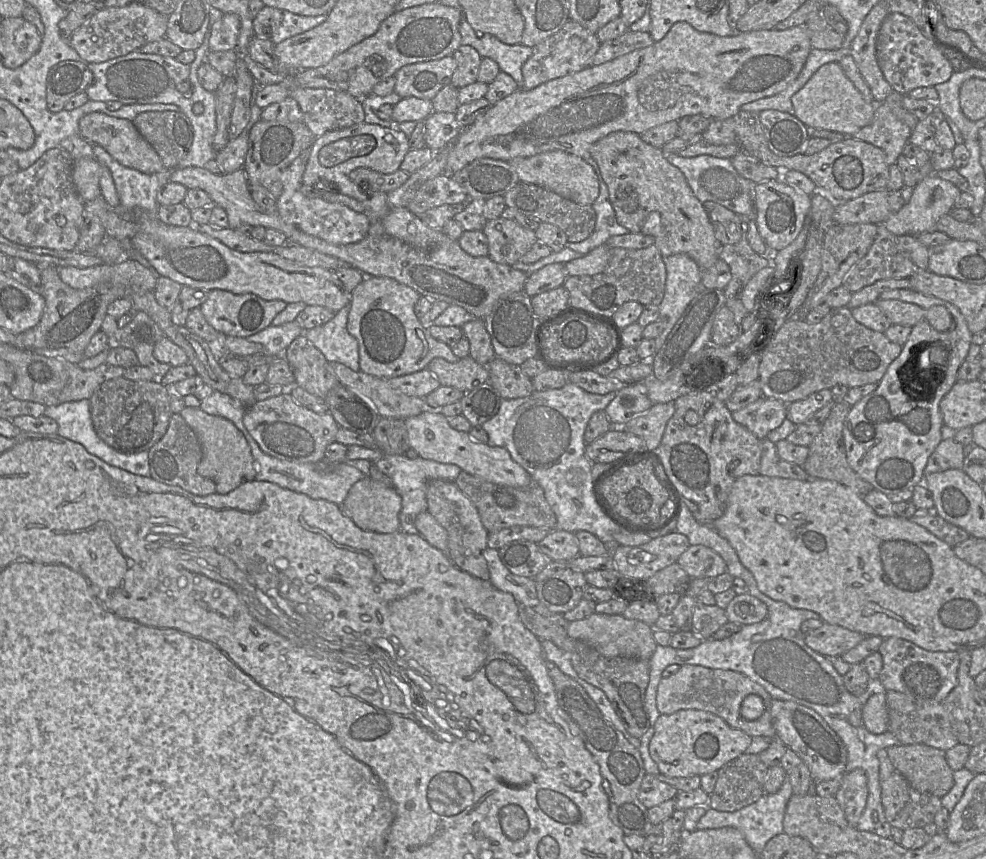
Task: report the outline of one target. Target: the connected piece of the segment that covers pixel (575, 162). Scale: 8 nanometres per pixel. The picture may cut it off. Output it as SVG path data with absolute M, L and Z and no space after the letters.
M561 150L547 151L531 157L509 161L521 182L547 188L577 204L592 205L599 195L599 182L594 168L587 160Z

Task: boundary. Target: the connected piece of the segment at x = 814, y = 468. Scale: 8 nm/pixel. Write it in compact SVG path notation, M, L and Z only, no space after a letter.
M840 399L834 401L834 405L827 419L822 424L822 430L814 439L809 448L808 457L803 465L810 479L824 479L836 481L839 484L851 488L857 494L864 496L874 489L867 481L864 481L848 464L843 444L843 427L850 411L847 403Z

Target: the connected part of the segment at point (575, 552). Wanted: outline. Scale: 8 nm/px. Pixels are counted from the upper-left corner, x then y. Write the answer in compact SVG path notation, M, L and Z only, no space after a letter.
M554 529L537 543L538 549L552 561L569 563L579 555L578 541L574 533Z

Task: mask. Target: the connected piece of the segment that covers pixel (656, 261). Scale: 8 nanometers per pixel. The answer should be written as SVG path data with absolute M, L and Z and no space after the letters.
M652 244L643 249L614 248L605 269L595 275L568 276L563 287L569 293L568 307L613 318L617 309L628 301L658 306L663 298L666 268L658 248Z

